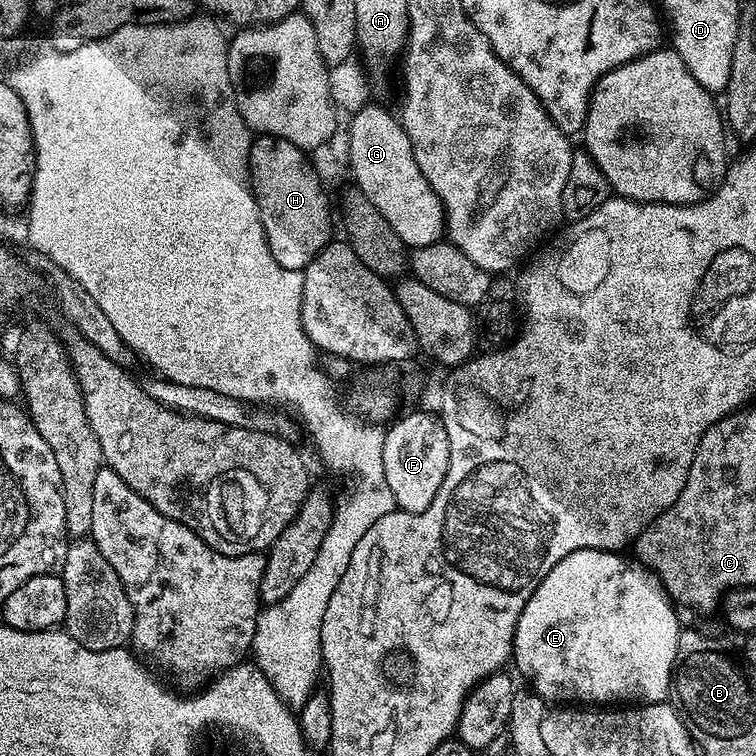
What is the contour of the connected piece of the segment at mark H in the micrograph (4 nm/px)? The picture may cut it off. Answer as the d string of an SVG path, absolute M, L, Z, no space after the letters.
M257 135L252 142L248 155L248 167L252 181L252 193L260 207L260 221L266 234L266 242L270 246L270 254L274 254L274 262L278 266L286 266L286 270L303 270L309 262L322 251L333 239L332 212L328 209L328 196L320 185L320 176L312 169L307 160L305 149L294 146L286 138Z

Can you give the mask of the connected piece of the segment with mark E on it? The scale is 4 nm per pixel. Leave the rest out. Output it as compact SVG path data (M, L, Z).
M589 548L578 550L574 554L562 558L562 562L558 562L558 566L554 566L554 570L550 570L550 574L546 574L546 578L542 578L542 582L536 587L534 594L530 594L530 602L526 602L526 606L518 618L518 626L514 630L510 660L513 665L516 663L517 670L529 680L527 683L530 685L531 691L545 702L551 702L551 700L556 700L552 702L579 702L584 706L616 706L621 702L635 702L640 706L663 704L669 699L672 691L678 638L682 631L676 617L676 610L677 605L665 590L663 582L635 559L627 560L620 552L603 552Z

